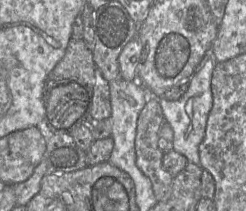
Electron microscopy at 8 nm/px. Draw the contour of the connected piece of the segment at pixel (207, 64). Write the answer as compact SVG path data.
M209 53L203 59L201 65L189 79L186 93L177 101L168 101L163 97L158 98L165 123L173 130L173 150L186 157L188 162L199 165L199 145L202 142L208 115L212 108L213 97L211 91L211 78L215 66L215 59Z

